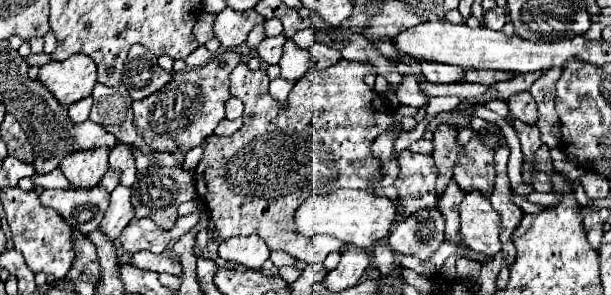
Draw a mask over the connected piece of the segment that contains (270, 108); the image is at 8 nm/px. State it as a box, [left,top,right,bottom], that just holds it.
[196,59,416,263]

